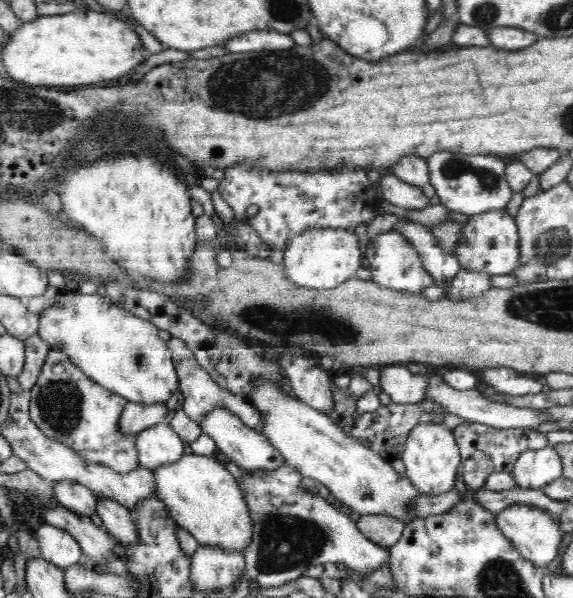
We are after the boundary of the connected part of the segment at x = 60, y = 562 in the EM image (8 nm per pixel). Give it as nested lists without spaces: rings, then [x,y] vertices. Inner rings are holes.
[[[48,523],[36,531],[41,557],[65,570],[82,562],[82,550],[72,534]]]

